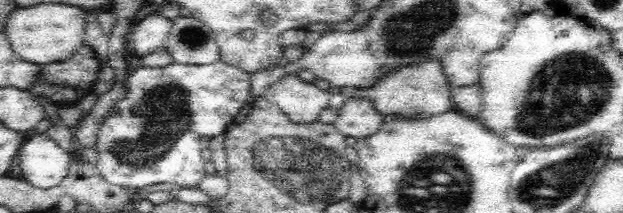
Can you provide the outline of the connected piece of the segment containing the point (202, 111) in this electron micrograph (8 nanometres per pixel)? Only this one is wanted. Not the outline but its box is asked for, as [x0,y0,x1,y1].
[93,59,255,190]

